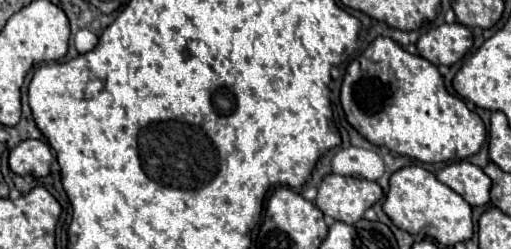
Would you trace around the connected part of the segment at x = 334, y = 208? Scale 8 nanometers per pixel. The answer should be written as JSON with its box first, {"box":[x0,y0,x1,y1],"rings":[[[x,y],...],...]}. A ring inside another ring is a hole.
{"box":[315,175,383,223],"rings":[[[327,175],[317,191],[315,205],[335,221],[355,223],[363,217],[365,209],[383,197],[377,183],[361,177]]]}

